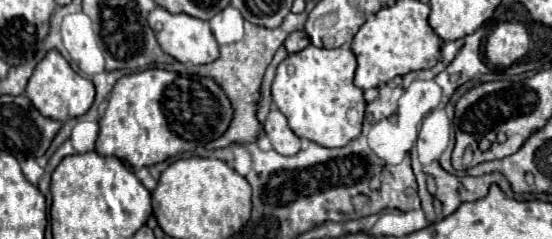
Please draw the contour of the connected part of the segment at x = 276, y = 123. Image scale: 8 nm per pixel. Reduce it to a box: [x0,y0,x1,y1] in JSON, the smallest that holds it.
[264,108,302,156]

